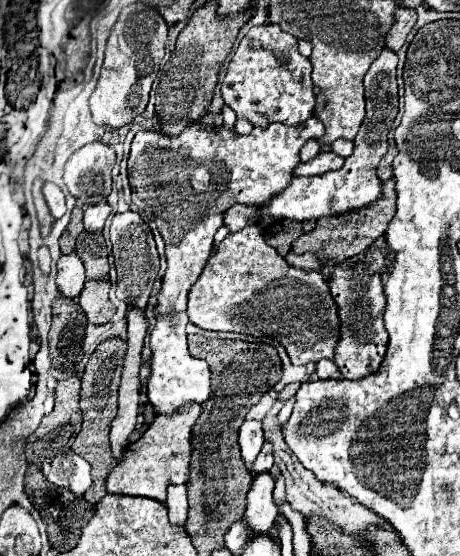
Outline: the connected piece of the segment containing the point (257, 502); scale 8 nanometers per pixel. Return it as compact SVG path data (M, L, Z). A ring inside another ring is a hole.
M260 472L254 476L252 486L246 494L248 508L244 514L244 520L248 520L248 526L256 528L256 532L268 532L278 516L278 506L272 500L274 490L274 478L270 472Z

